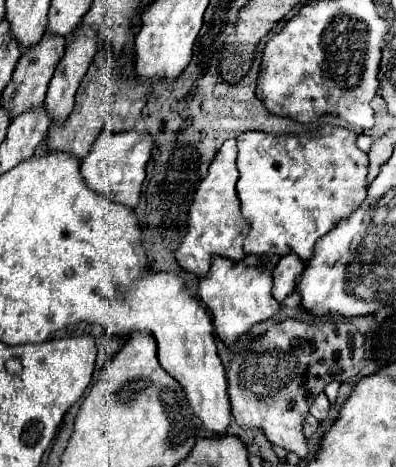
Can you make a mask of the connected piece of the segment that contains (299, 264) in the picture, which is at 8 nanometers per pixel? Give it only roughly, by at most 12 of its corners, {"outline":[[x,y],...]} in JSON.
{"outline":[[285,256],[273,270],[273,296],[295,292],[305,262]]}

